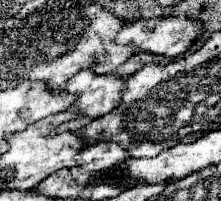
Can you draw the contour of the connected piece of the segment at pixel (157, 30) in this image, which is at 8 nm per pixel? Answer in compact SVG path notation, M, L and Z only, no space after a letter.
M187 16L167 18L141 18L127 24L117 34L117 44L133 44L151 54L169 58L181 56L189 46L203 36L203 22Z

